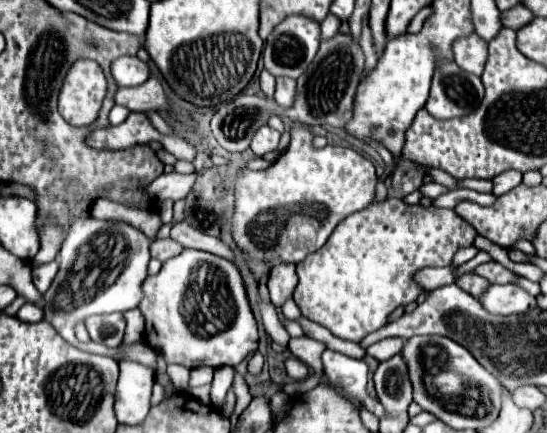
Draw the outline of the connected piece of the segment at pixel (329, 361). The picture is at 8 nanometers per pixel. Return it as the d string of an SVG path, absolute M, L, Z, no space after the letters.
M326 349L322 353L324 373L332 387L336 387L346 397L364 403L370 413L376 417L384 417L384 407L380 401L372 399L366 393L366 381L368 381L368 365L362 359L352 359L348 355L336 353Z

